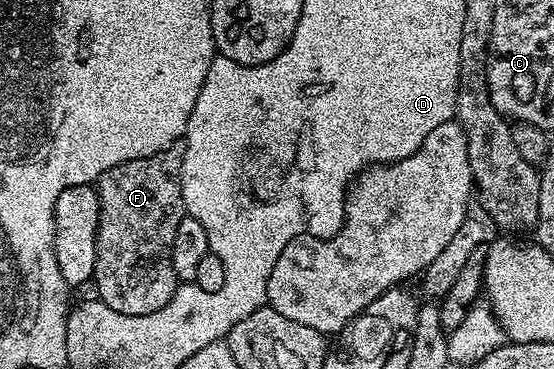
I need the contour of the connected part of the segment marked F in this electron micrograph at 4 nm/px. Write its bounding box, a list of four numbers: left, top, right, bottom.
[93,139,186,314]

